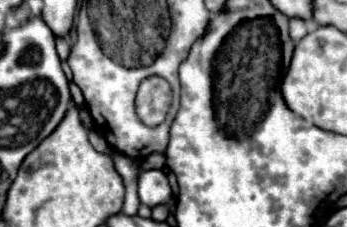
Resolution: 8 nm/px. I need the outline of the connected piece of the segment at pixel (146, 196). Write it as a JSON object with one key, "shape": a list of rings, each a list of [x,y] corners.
{"shape":[[[144,170],[138,180],[138,194],[140,202],[148,204],[150,208],[166,204],[172,196],[168,176],[162,170]]]}

